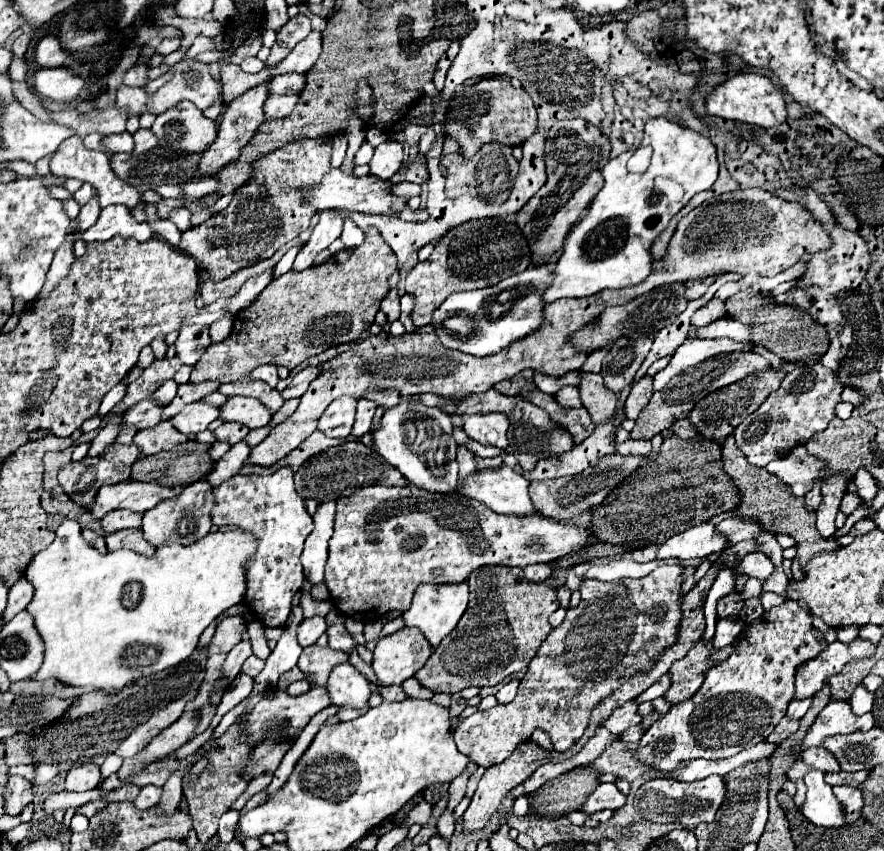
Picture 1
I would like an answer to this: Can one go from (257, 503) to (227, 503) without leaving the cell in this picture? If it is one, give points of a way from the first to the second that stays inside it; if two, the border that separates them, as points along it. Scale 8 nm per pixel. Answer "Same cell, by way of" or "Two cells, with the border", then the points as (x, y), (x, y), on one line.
Same cell, by way of (242, 503)

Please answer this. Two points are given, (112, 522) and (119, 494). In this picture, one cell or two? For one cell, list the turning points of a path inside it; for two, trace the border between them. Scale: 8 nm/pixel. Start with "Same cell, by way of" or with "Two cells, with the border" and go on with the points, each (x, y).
Two cells, with the border (101, 520), (103, 516), (106, 516), (113, 510), (127, 509), (132, 510), (133, 512), (141, 513), (142, 515)

